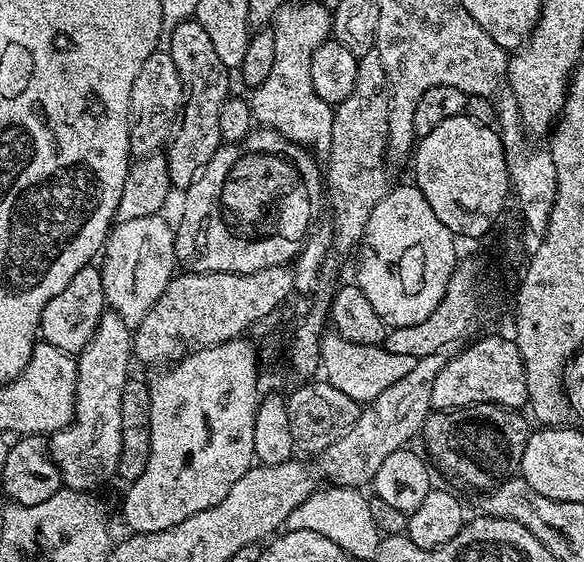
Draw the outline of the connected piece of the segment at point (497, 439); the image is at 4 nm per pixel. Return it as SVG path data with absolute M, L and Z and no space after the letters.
M474 403L456 411L432 411L423 422L421 439L427 442L430 462L449 478L467 487L490 489L518 472L527 440L523 431L529 426L528 416L523 414L522 410L492 403Z

